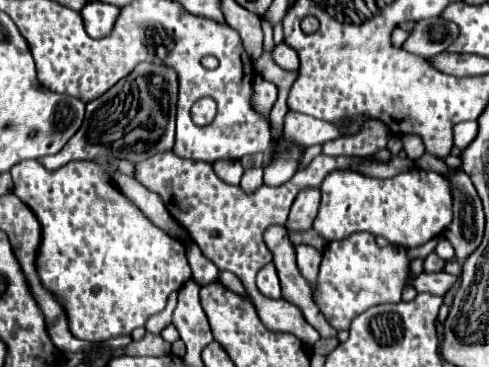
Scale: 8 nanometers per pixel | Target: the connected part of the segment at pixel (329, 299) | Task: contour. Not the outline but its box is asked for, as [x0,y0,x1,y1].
[315,232,409,330]

